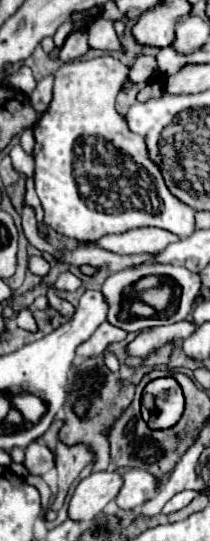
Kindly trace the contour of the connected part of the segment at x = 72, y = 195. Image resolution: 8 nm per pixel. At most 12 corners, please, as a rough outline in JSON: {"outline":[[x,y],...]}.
{"outline":[[62,65],[34,125],[44,223],[76,241],[146,225],[170,193],[114,107],[128,67]]}

